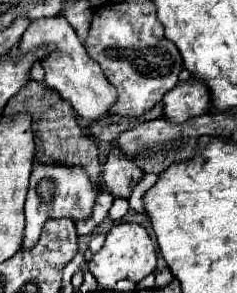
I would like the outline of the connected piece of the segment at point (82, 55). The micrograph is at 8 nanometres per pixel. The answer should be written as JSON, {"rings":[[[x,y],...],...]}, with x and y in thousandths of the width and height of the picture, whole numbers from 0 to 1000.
{"rings":[[[181,58],[181,65],[131,72],[80,140],[80,167],[97,181],[215,160],[215,154],[232,167],[207,181],[207,195],[173,201],[173,229],[190,235],[190,283],[224,297],[274,345],[291,345],[342,399],[418,406],[418,399],[460,392],[460,365],[494,338],[494,311],[451,276],[426,229],[367,188],[342,133],[325,126],[308,92],[291,92],[291,78],[266,58],[198,58],[198,65]]]}

